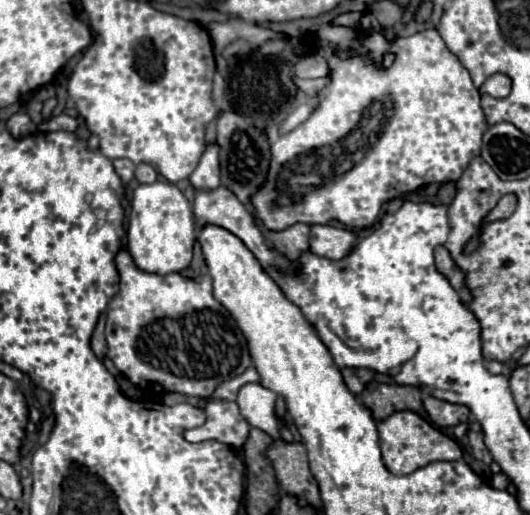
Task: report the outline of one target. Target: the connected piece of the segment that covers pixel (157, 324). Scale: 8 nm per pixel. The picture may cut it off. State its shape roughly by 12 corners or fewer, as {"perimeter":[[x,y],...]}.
{"perimeter":[[125,249],[107,357],[133,385],[207,399],[251,367],[209,275]]}

